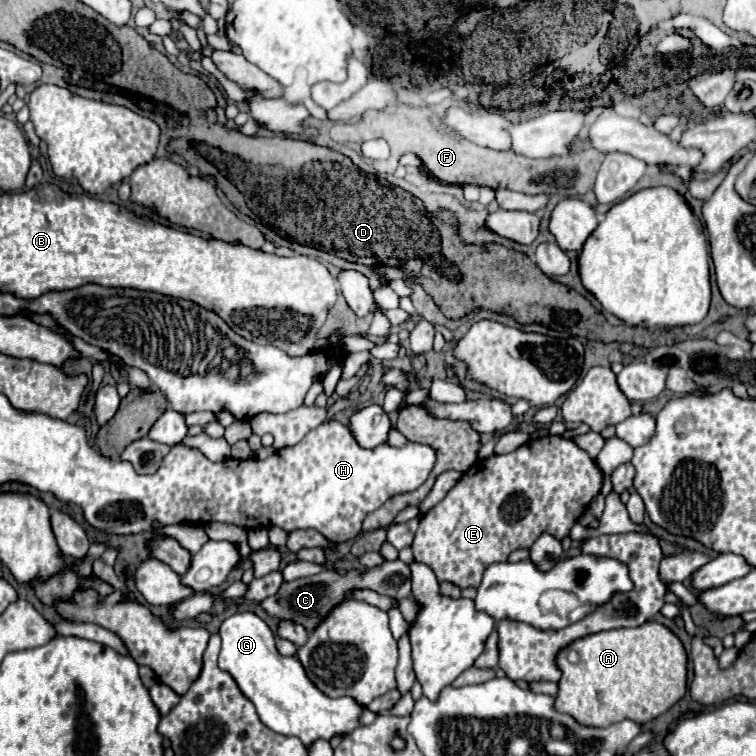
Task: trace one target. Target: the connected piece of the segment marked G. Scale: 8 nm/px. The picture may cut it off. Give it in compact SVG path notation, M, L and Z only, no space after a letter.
M238 612L226 618L220 624L218 634L222 638L218 666L236 680L242 694L256 706L260 722L270 730L286 736L296 736L306 748L310 748L316 740L348 736L354 728L366 726L376 720L378 714L358 704L356 700L348 696L330 698L320 692L312 684L312 680L308 680L304 666L296 656L282 656L276 650L274 632L254 612Z

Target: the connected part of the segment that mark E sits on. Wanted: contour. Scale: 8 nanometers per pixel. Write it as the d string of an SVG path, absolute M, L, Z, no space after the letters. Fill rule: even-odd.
M544 436L526 442L510 454L494 454L478 460L458 484L438 502L428 514L420 518L416 538L412 542L414 560L432 568L440 582L452 582L458 588L480 586L480 576L494 562L506 562L516 548L530 548L544 532L562 540L580 518L584 508L602 488L602 472L592 458L580 450L570 438Z

